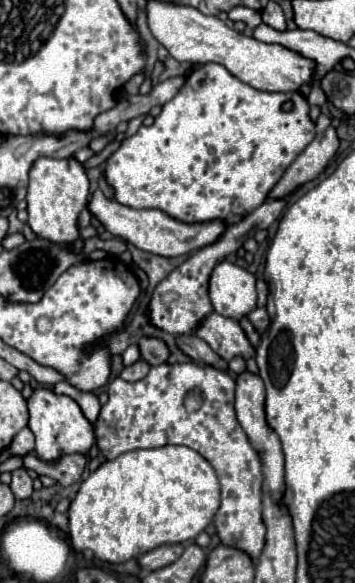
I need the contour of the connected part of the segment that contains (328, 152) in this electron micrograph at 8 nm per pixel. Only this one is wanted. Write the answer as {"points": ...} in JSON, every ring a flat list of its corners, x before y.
{"points":[[329,126,325,132,317,134,315,140,285,170,285,174,281,176,281,180,269,192,269,198,283,200,283,198,291,196,303,184,315,180,323,172,323,168,327,166,327,162,335,156,337,148,339,148,339,140,337,140,335,128]]}

